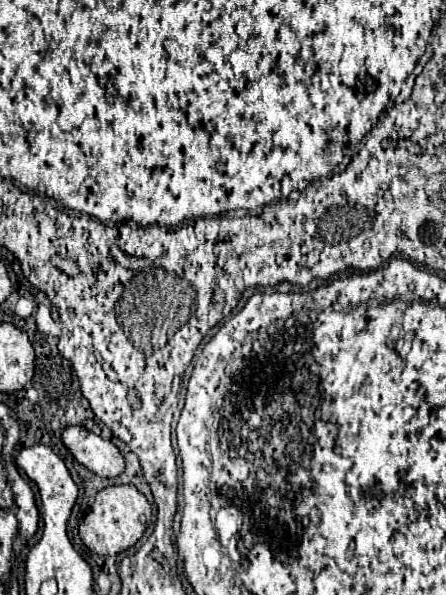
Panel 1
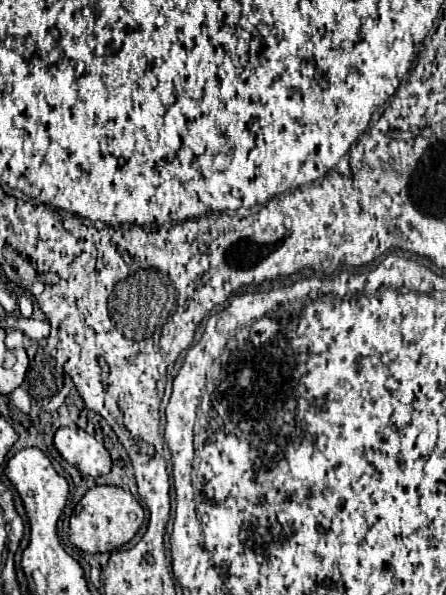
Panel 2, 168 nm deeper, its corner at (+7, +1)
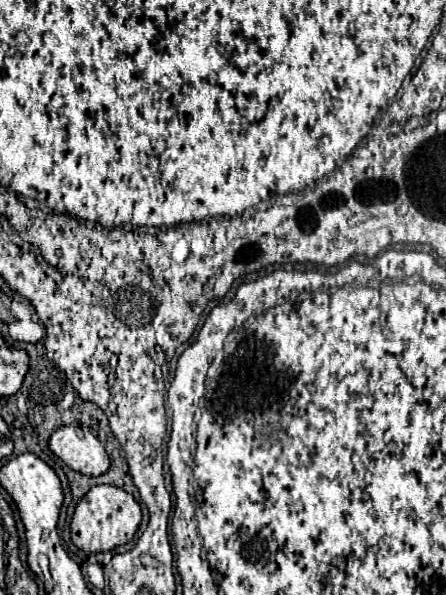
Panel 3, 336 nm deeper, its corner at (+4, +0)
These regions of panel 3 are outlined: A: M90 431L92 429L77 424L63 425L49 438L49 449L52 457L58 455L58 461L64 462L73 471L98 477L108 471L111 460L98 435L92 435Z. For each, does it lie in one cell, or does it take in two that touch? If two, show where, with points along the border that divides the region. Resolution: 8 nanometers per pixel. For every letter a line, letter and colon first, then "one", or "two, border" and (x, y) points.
A: one

